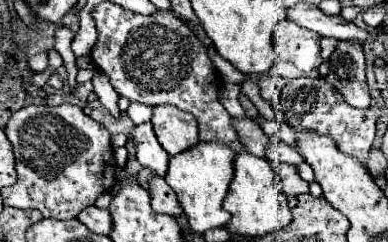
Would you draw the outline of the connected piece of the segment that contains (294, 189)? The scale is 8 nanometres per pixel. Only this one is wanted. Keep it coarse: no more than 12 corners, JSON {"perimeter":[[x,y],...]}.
{"perimeter":[[274,163],[278,183],[288,197],[308,193],[308,183],[288,163]]}

